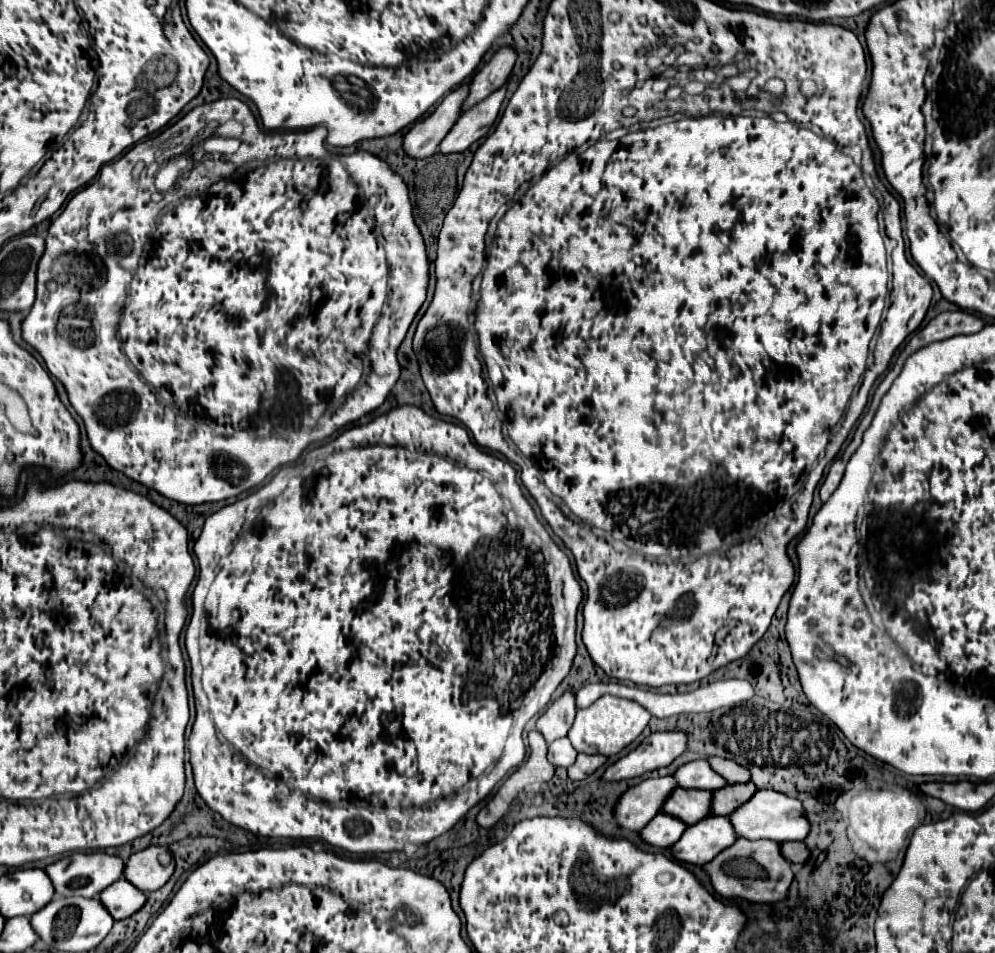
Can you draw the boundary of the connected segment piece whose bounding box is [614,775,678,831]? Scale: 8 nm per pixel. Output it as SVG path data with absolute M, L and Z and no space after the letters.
M658 777L658 779L646 779L636 787L630 787L618 801L614 819L626 827L640 831L644 829L650 819L654 819L662 805L666 803L668 795L678 787L676 777Z

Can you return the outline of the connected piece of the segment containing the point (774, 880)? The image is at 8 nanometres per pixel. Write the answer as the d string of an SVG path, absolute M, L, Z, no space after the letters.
M738 839L732 847L724 849L714 861L704 865L714 889L726 899L748 899L756 903L776 903L788 893L794 879L790 861L780 853L780 843L774 841L748 841Z

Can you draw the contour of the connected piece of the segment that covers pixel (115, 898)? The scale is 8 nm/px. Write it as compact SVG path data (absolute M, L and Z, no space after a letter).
M124 877L112 883L112 887L106 887L104 893L100 893L100 901L116 921L134 915L140 907L144 907L146 899L148 897Z

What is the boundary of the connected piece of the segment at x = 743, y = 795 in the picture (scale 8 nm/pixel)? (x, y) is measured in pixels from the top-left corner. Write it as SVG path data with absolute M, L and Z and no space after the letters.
M736 783L736 785L726 785L718 791L714 791L712 797L712 815L730 815L736 811L742 803L746 803L754 793L756 793L754 783Z

